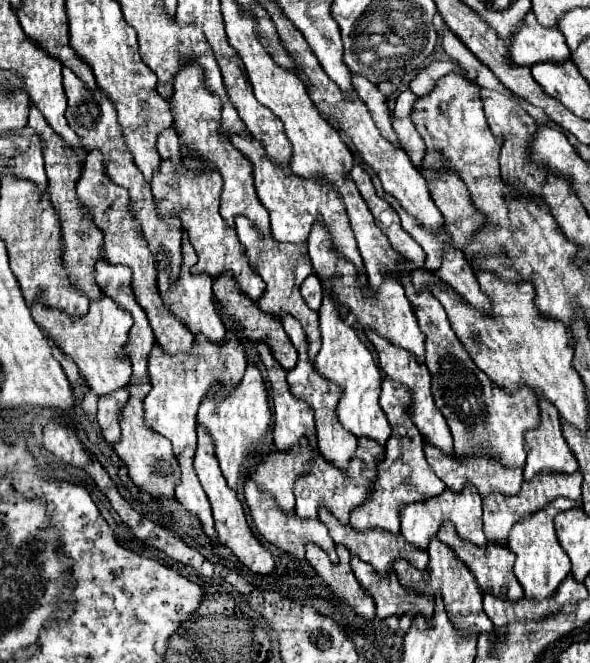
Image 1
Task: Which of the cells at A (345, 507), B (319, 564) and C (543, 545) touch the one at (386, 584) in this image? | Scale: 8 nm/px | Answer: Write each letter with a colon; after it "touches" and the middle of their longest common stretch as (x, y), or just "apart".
A: apart
B: touches (362, 586)
C: apart

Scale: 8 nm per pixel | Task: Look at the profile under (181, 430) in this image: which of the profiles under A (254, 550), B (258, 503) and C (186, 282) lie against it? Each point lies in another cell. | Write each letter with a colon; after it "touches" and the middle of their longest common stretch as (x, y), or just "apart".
A: touches (202, 485)
B: apart
C: touches (210, 339)

